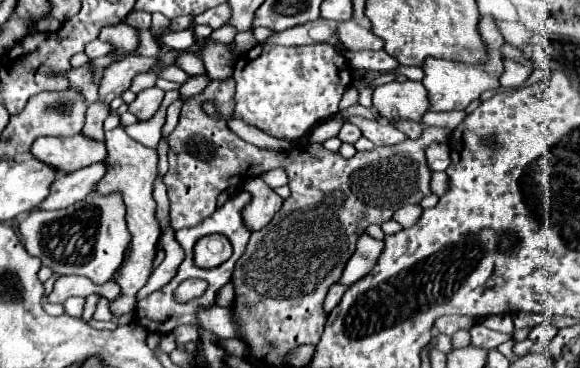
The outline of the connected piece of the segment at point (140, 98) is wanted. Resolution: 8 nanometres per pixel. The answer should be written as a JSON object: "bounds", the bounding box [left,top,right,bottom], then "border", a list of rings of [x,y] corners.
{"bounds":[129,86,165,120],"border":[[[157,86],[145,88],[145,90],[141,90],[141,92],[137,94],[137,98],[129,104],[129,112],[133,112],[139,120],[149,120],[149,118],[157,112],[163,96],[165,96],[165,92],[163,92],[161,88],[157,88]]]}

